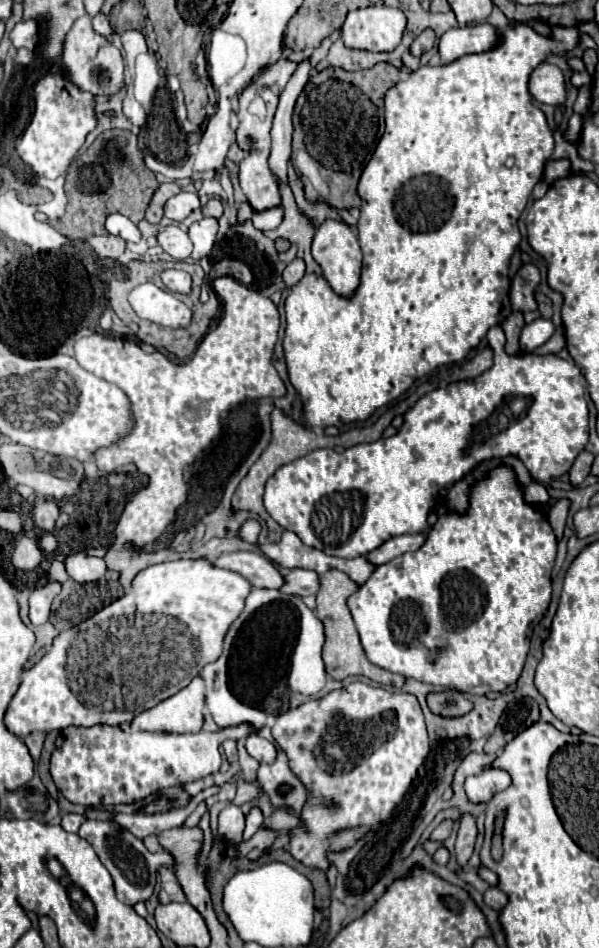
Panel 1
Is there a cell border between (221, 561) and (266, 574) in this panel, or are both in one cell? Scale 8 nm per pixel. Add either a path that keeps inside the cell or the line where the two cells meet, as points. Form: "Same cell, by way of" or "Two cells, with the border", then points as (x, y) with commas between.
Same cell, by way of (257, 560)

